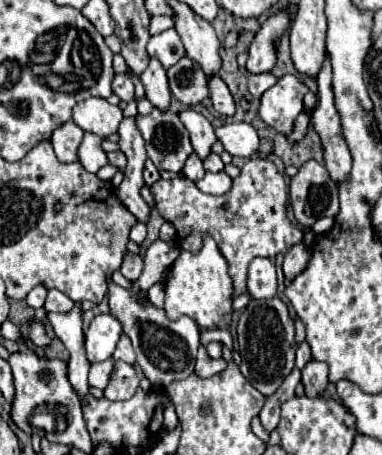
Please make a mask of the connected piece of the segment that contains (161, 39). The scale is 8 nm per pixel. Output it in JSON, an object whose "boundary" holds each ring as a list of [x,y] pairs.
{"boundary":[[[169,28],[157,36],[151,36],[151,40],[147,44],[147,52],[151,58],[157,58],[165,70],[169,70],[173,64],[177,64],[181,56],[185,56],[181,38],[175,28]]]}

